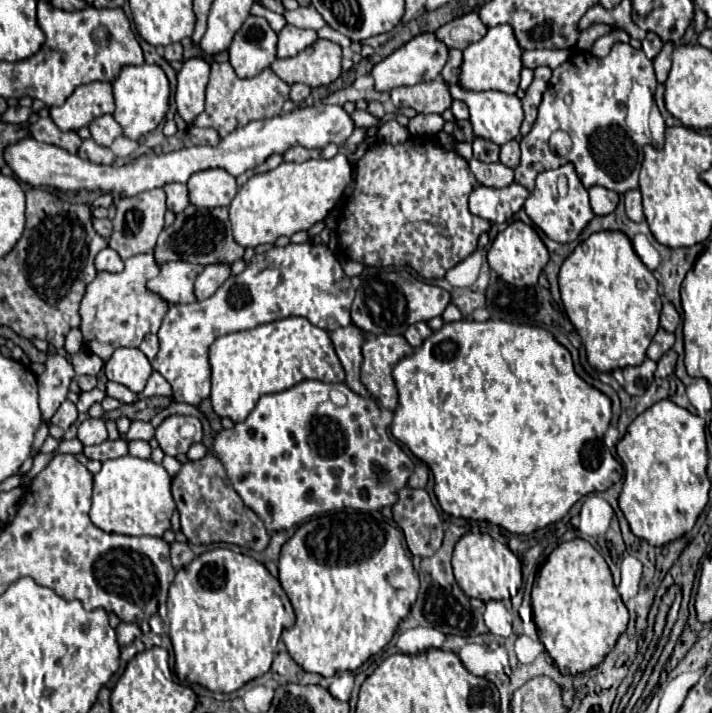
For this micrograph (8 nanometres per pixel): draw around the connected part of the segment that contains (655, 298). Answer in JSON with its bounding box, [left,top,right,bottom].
[558,231,662,373]

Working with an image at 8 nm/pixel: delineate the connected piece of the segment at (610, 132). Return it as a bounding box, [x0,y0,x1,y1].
[516,43,657,193]

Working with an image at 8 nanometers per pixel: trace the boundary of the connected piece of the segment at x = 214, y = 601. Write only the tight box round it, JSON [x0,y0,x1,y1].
[167,547,296,693]

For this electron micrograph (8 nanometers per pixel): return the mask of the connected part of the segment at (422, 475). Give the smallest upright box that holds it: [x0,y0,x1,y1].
[408,465,428,487]

